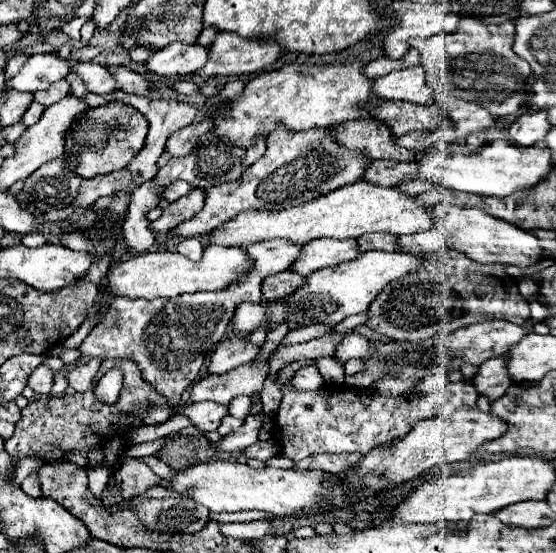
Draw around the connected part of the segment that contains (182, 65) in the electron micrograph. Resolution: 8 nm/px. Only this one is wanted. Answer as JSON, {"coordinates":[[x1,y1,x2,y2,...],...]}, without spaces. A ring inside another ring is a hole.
{"coordinates":[[182,41,170,43,168,47,156,51,148,61,148,71,154,71,162,77,188,75,196,73,208,61,208,47,204,45,184,45]]}

